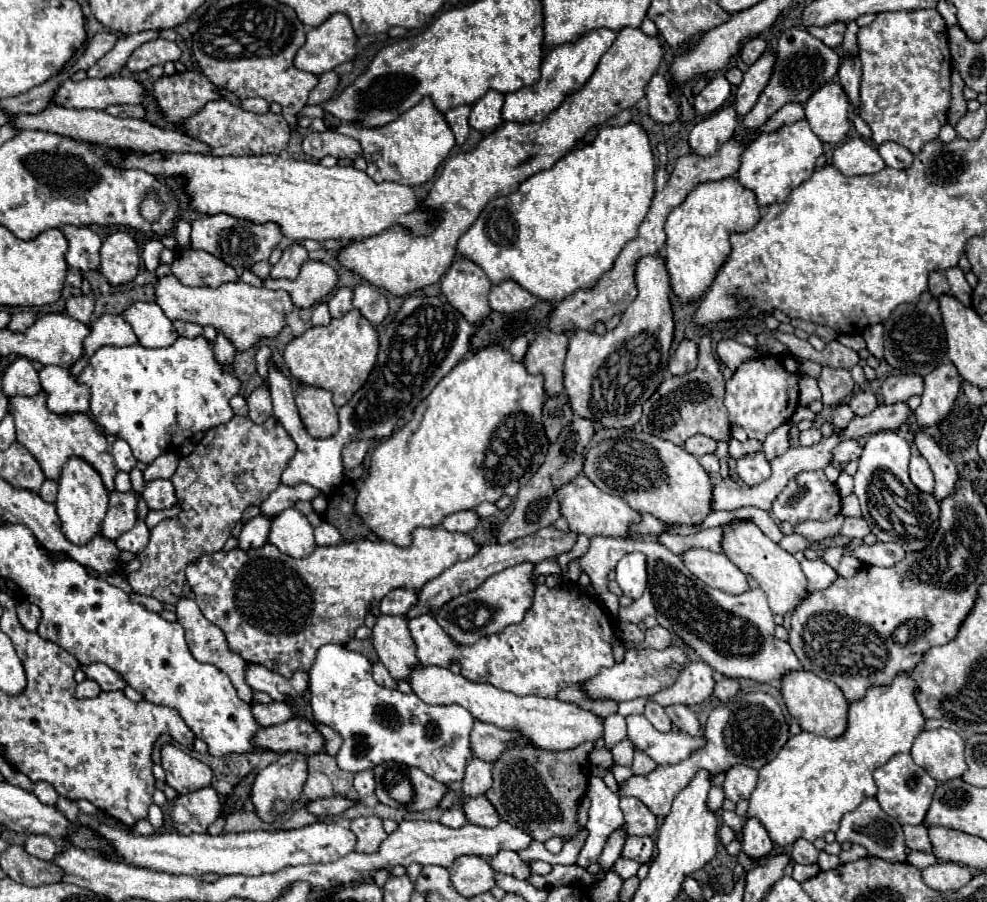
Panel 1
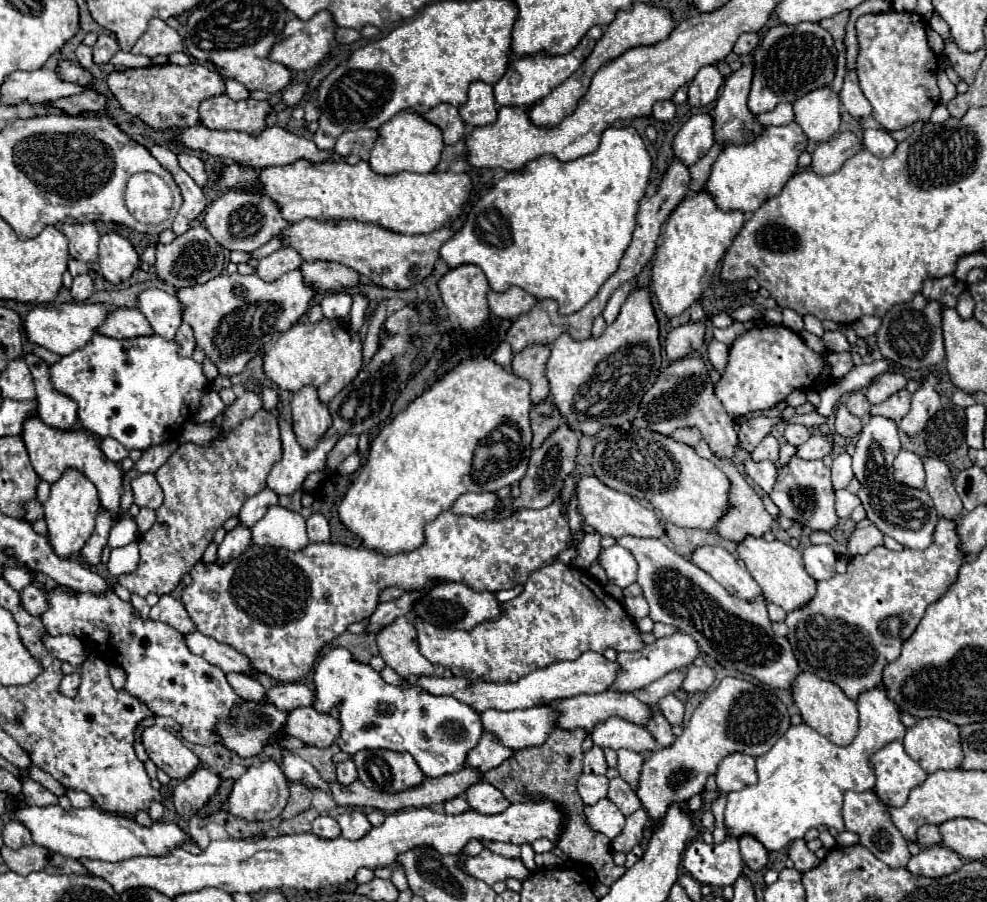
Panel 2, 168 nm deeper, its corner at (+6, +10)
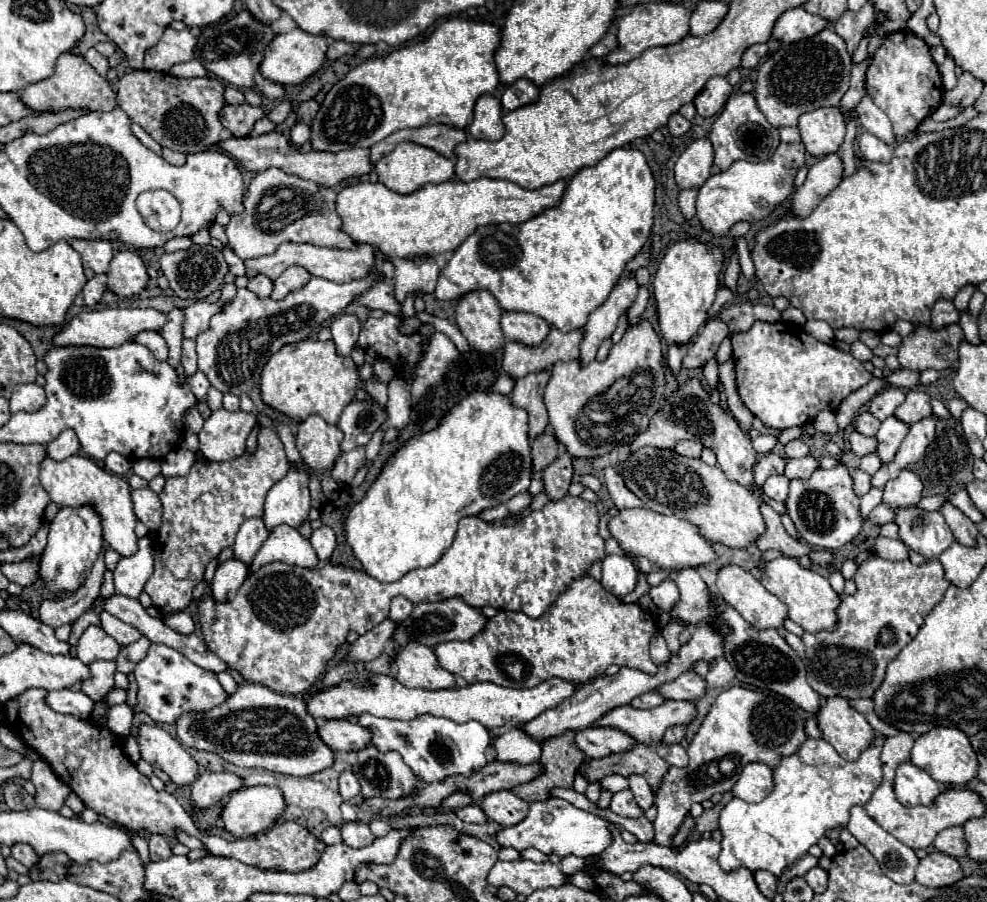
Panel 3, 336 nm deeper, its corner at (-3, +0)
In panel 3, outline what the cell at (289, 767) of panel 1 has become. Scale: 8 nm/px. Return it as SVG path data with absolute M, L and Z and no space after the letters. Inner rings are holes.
M277 786L241 788L223 806L223 826L237 838L249 838L269 830L285 806L283 792Z

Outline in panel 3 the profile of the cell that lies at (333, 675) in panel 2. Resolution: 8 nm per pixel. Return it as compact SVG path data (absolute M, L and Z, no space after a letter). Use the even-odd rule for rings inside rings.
M361 714L359 724L371 732L369 746L381 752L399 752L415 776L427 784L441 782L455 774L469 776L487 764L487 748L491 746L491 736L489 730L475 720L457 724L453 720L437 718L431 714L423 714L413 720L387 720Z

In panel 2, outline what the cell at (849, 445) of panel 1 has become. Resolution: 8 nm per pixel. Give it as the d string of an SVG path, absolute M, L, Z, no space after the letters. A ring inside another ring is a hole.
M814 434L802 446L796 448L796 456L802 458L802 460L816 460L816 458L824 458L826 454L830 454L832 448L834 446L828 442L826 436Z

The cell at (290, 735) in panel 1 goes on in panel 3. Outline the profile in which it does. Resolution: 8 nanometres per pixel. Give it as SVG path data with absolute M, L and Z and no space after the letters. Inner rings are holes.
M325 720L317 728L319 738L333 750L333 752L349 752L349 750L363 750L369 744L369 730L361 728L359 724L347 720Z

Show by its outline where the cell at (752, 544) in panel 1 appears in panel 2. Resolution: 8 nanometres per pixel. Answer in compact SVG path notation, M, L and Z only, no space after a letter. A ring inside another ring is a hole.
M748 536L748 540L742 540L738 546L738 556L740 560L746 564L748 572L752 574L752 578L760 584L764 598L772 604L782 606L786 612L792 612L800 606L804 606L806 602L810 602L816 594L816 580L804 570L804 562L802 562L802 552L794 550L790 544L784 542L766 542L764 538L752 538Z

